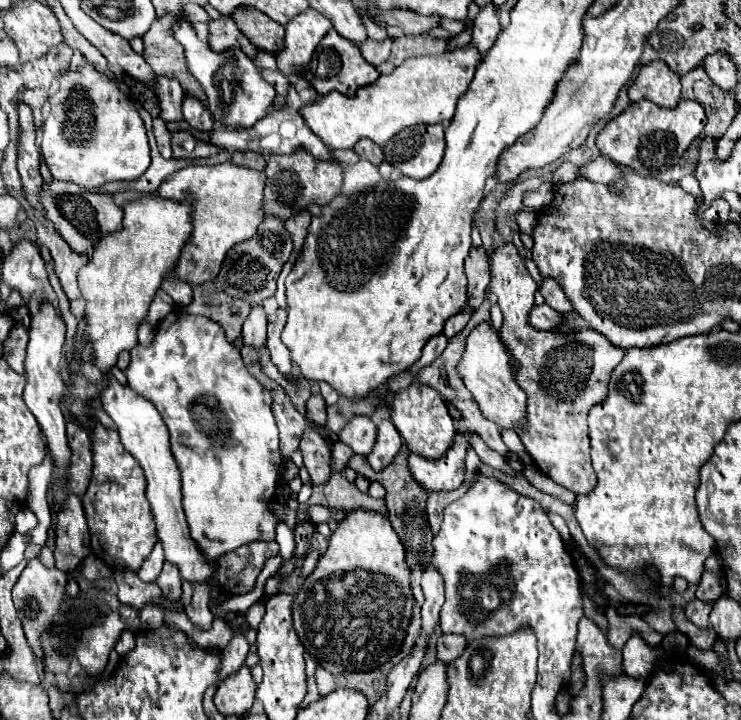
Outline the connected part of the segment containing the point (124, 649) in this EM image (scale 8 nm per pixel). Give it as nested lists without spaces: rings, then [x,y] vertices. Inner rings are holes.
[[[127,630],[121,634],[121,637],[117,641],[115,651],[117,651],[119,655],[125,655],[125,653],[129,653],[133,647],[135,647],[135,634]]]

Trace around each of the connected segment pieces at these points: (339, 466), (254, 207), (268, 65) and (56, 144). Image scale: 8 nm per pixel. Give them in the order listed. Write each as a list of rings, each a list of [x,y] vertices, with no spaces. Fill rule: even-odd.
[[[337,441],[333,445],[333,471],[343,473],[347,463],[349,463],[349,459],[351,459],[351,455],[353,455],[353,451],[349,451],[349,447],[345,443]]]
[[[221,163],[221,165],[191,165],[185,167],[183,171],[173,173],[161,187],[159,187],[159,195],[165,199],[175,199],[181,201],[185,197],[187,191],[191,191],[191,199],[193,199],[193,235],[189,239],[189,243],[183,247],[179,263],[173,271],[173,275],[177,275],[181,281],[187,281],[189,285],[201,285],[205,281],[213,281],[221,269],[221,263],[225,259],[225,253],[241,243],[247,241],[249,237],[253,237],[257,233],[257,227],[265,221],[265,211],[263,211],[263,189],[265,189],[265,173],[263,171],[253,171],[253,169],[245,169],[233,163]]]
[[[258,49],[256,57],[253,59],[254,64],[262,69],[277,69],[276,59],[273,55]]]
[[[85,63],[77,71],[67,71],[67,75],[59,79],[59,95],[67,97],[67,111],[59,115],[57,97],[49,99],[51,109],[45,119],[43,141],[41,141],[41,153],[55,179],[81,185],[89,191],[99,191],[101,185],[109,181],[133,181],[147,171],[151,157],[149,157],[149,141],[147,141],[145,125],[135,105],[121,91],[119,83],[105,79],[105,75],[101,75],[97,69]]]

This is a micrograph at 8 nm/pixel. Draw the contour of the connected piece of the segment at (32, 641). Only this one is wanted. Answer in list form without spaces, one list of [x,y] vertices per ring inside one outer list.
[[[33,559],[21,573],[21,577],[17,579],[15,587],[13,587],[13,603],[15,603],[15,609],[17,609],[17,615],[23,623],[23,631],[25,631],[25,637],[33,649],[33,653],[41,659],[43,657],[43,651],[41,651],[41,645],[39,645],[39,637],[41,633],[49,627],[51,623],[51,617],[57,613],[59,609],[59,603],[63,601],[65,597],[65,583],[67,583],[67,575],[55,567],[47,569],[41,565],[39,559]]]

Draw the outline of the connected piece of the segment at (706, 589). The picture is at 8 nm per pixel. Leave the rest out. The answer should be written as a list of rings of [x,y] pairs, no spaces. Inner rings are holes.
[[[705,571],[703,577],[701,577],[701,583],[697,587],[697,599],[701,601],[709,601],[713,603],[715,599],[719,599],[723,595],[723,583],[721,583],[721,577],[713,571]]]

